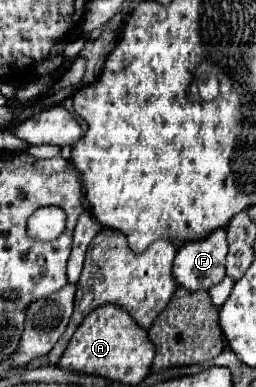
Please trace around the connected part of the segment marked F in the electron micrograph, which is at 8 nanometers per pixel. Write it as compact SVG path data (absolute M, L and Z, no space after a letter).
M217 228L207 238L185 242L175 256L173 276L187 290L209 290L225 278L225 258L229 254L227 230Z

